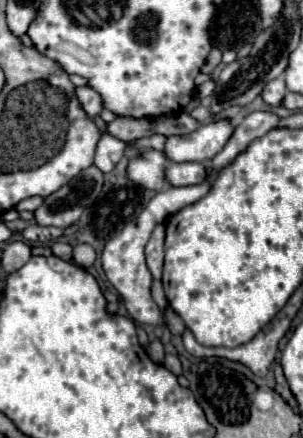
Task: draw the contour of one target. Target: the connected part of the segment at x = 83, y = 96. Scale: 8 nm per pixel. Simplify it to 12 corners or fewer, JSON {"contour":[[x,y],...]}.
{"contour":[[78,87],[76,97],[86,115],[102,111],[98,93],[90,87]]}

